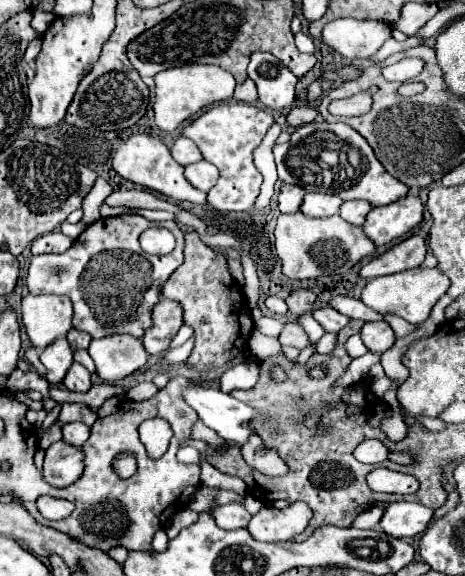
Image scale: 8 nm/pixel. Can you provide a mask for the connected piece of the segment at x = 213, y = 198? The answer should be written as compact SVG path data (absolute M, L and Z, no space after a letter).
M220 102L192 120L182 136L196 142L202 152L202 158L212 162L220 170L220 178L214 188L208 192L208 202L218 212L244 212L254 206L254 200L260 192L262 174L252 162L252 152L260 146L266 130L272 126L274 116L254 104L244 102Z

